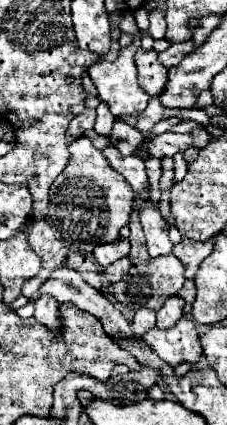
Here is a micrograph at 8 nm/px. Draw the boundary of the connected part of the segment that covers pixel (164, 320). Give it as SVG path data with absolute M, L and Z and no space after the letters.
M177 295L167 299L163 309L157 311L157 327L159 329L173 327L181 319L181 309L183 309L183 299L179 299Z

